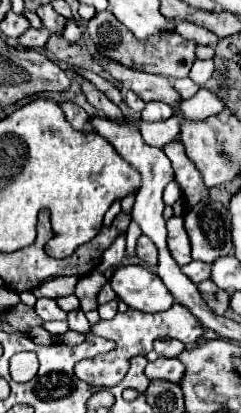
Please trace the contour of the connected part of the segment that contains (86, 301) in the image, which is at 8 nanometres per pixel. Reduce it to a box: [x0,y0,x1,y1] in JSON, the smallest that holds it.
[75,270,105,312]

